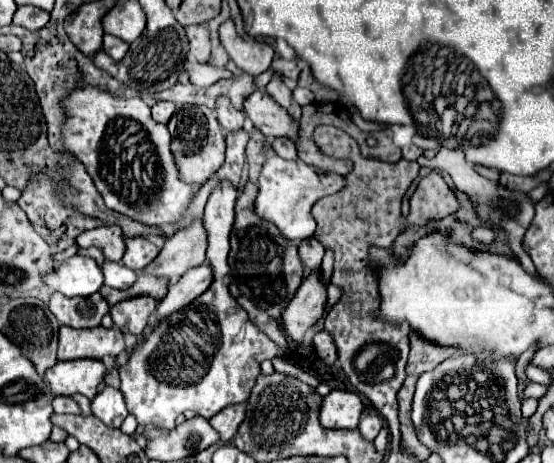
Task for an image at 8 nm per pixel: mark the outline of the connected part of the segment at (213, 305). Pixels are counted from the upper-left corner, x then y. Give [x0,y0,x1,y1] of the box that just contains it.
[118,181,280,429]

